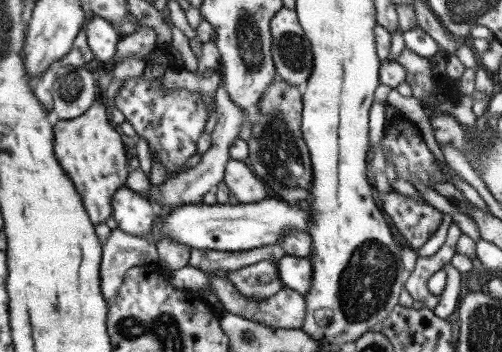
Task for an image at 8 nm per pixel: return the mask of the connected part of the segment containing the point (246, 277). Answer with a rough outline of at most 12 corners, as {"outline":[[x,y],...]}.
{"outline":[[272,261],[227,271],[246,296],[281,292],[279,266]]}

